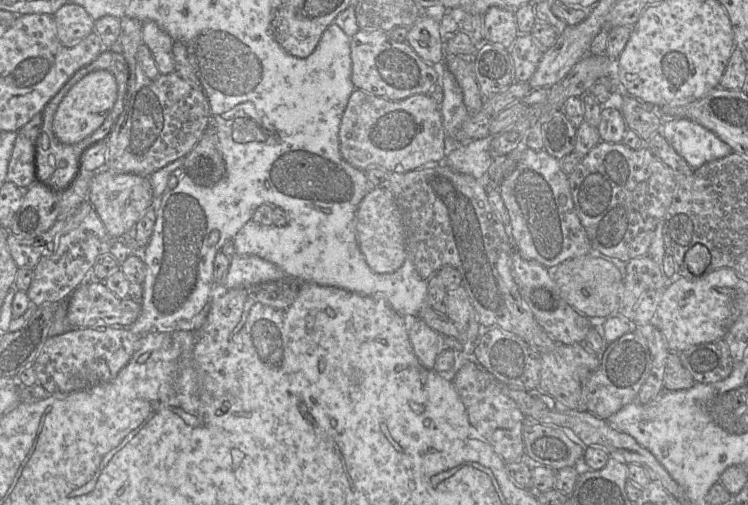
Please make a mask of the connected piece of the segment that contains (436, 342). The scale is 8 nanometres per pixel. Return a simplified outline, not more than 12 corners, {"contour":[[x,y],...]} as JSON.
{"contour":[[423,320],[408,321],[413,352],[434,370],[442,337]]}

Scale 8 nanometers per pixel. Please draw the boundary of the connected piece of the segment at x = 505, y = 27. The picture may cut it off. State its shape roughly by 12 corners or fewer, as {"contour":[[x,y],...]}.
{"contour":[[514,10],[483,14],[484,41],[509,48],[518,36]]}

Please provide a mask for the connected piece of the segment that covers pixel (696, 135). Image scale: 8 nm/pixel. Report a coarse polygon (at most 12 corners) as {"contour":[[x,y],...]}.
{"contour":[[688,118],[658,131],[692,169],[732,151]]}

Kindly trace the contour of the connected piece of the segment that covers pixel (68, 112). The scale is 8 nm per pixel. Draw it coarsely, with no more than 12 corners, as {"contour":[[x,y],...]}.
{"contour":[[111,69],[89,73],[53,119],[63,144],[96,131],[117,99]]}

